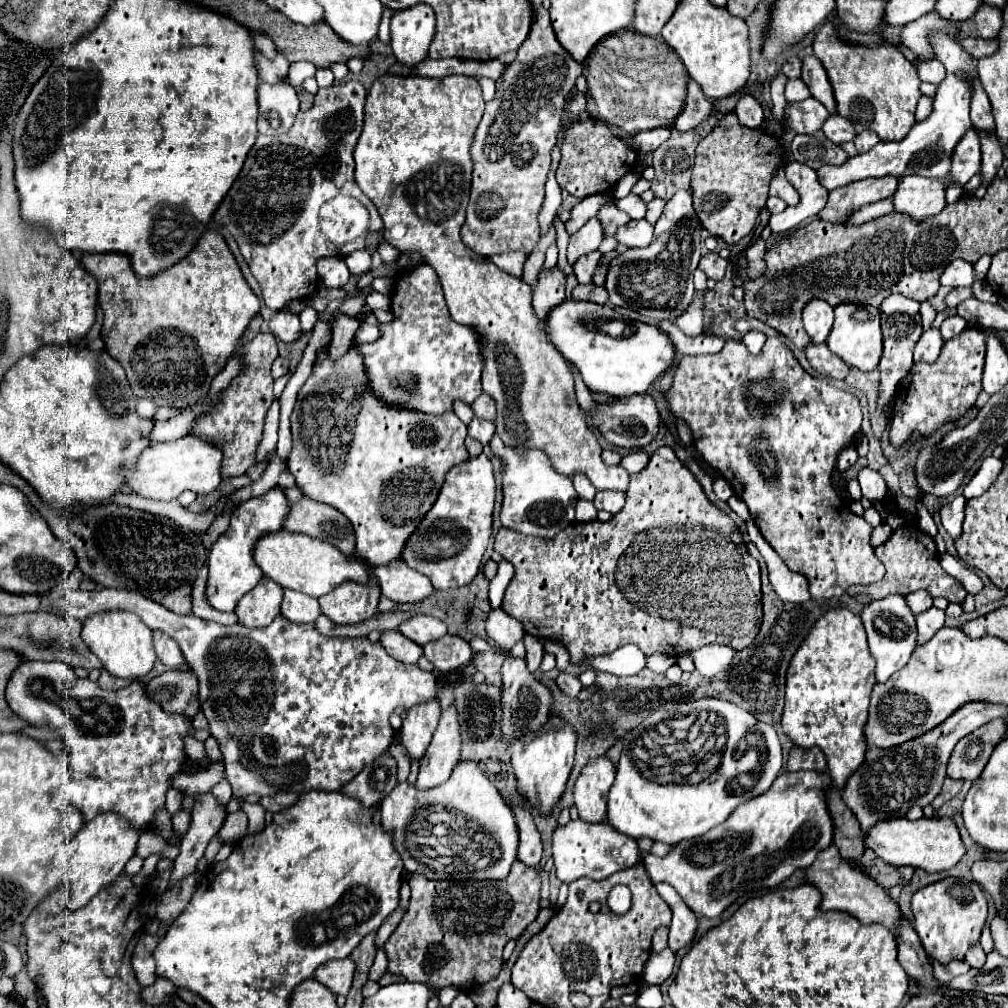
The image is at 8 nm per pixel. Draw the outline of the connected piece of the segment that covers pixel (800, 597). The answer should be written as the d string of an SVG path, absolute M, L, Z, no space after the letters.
M753 519L745 521L745 527L747 527L747 535L749 535L751 543L755 543L755 547L759 549L759 553L763 555L763 559L767 563L769 583L771 583L773 591L779 595L779 599L789 601L789 603L803 603L803 601L807 601L809 599L807 579L803 575L799 575L799 573L789 571L789 567L783 563L783 559L763 539L763 535L757 529Z

